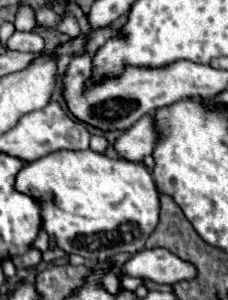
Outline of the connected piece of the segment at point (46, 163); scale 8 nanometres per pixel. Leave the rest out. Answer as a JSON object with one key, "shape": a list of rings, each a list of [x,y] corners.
{"shape":[[[60,150],[60,154],[48,154],[30,162],[20,170],[16,178],[16,188],[24,194],[30,194],[42,204],[42,228],[56,238],[58,246],[66,254],[80,254],[92,262],[104,262],[116,254],[134,254],[140,252],[158,224],[160,198],[154,186],[154,180],[144,164],[112,160],[104,154],[92,150]]]}

